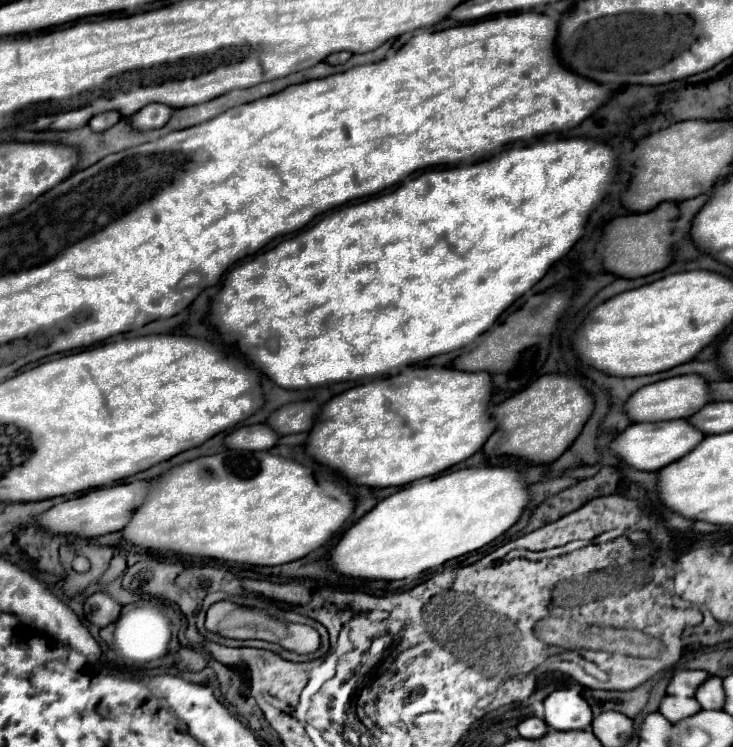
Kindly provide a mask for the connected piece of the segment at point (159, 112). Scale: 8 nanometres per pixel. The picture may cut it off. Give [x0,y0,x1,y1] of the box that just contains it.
[132,104,172,130]

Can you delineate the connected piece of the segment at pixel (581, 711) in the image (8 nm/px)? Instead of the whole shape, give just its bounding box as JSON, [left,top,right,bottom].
[544,690,592,730]

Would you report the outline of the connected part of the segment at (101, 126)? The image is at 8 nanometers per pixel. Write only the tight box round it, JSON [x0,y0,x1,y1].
[90,112,120,132]

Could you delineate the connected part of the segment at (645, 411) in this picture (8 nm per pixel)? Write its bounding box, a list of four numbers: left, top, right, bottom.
[624,374,710,422]

